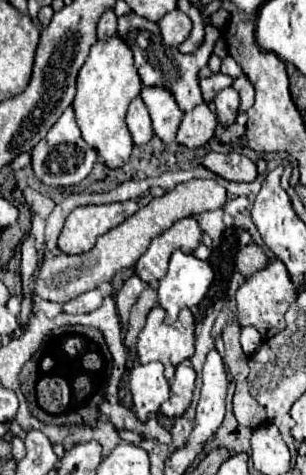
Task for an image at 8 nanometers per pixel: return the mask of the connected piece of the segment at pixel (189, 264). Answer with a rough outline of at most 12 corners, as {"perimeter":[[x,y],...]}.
{"perimeter":[[176,250],[160,280],[164,322],[202,302],[212,266]]}

